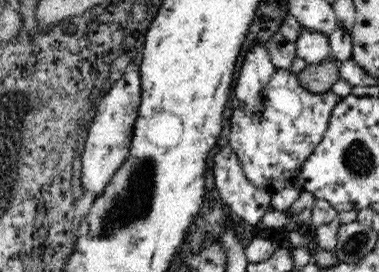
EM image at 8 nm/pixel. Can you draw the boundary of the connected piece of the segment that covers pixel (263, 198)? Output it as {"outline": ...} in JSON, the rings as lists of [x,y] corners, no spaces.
{"outline":[[[229,144],[218,147],[216,151],[212,174],[222,201],[259,230],[262,216],[271,206],[271,194],[248,180],[239,158]]]}

